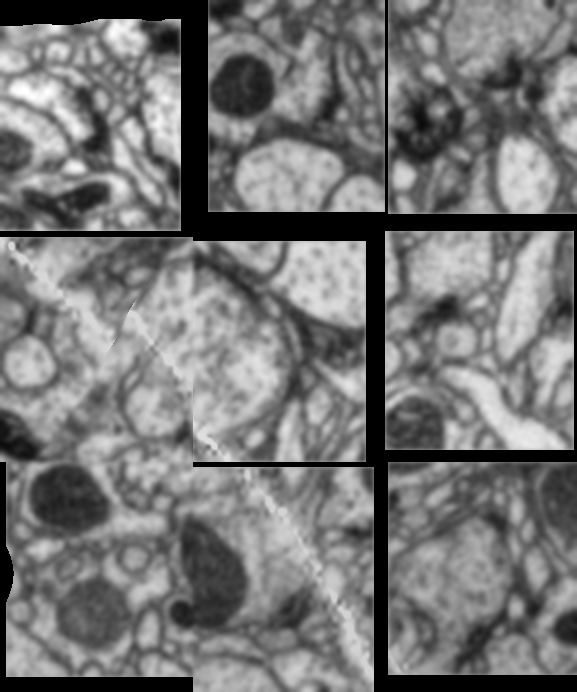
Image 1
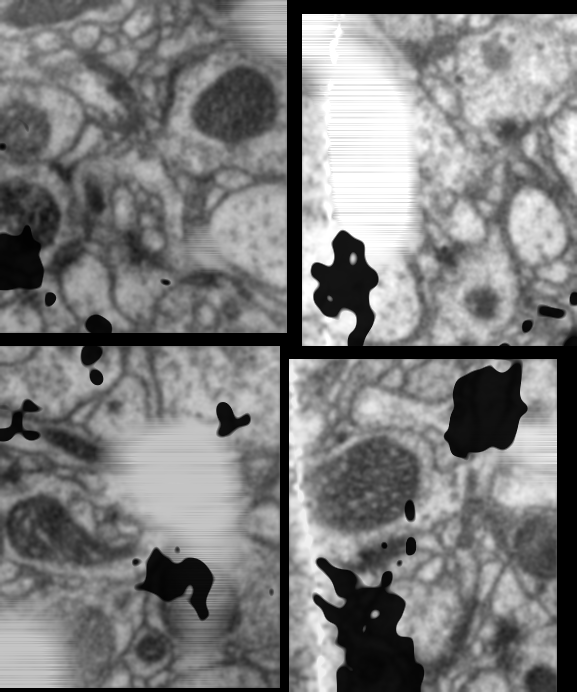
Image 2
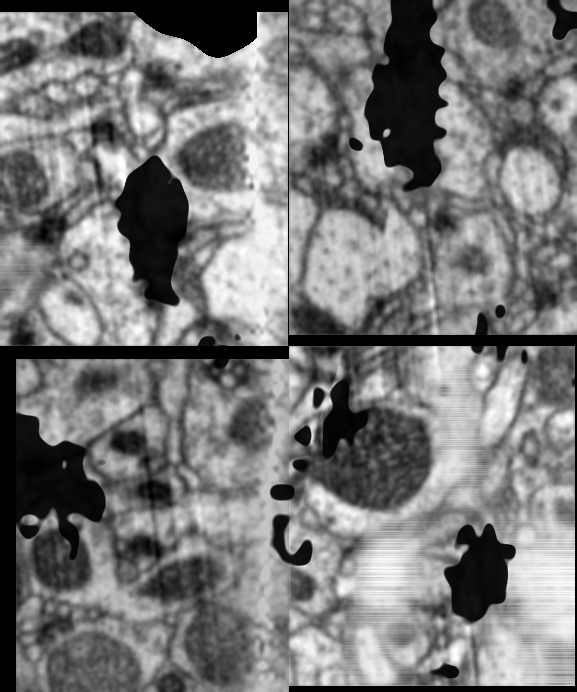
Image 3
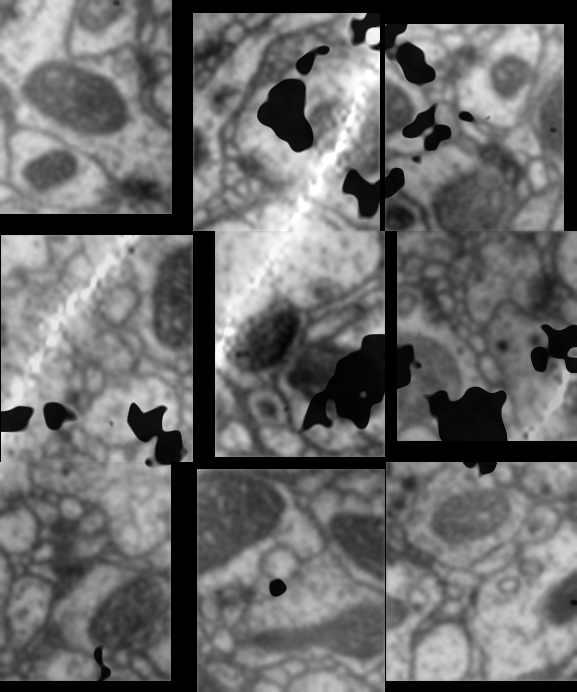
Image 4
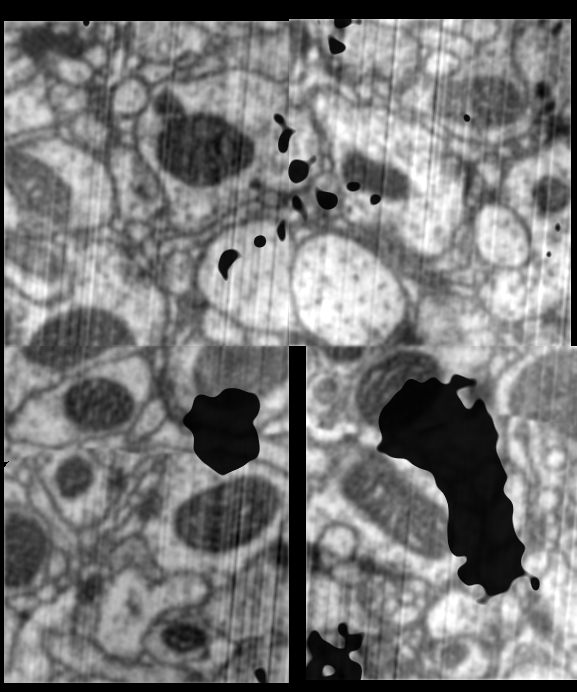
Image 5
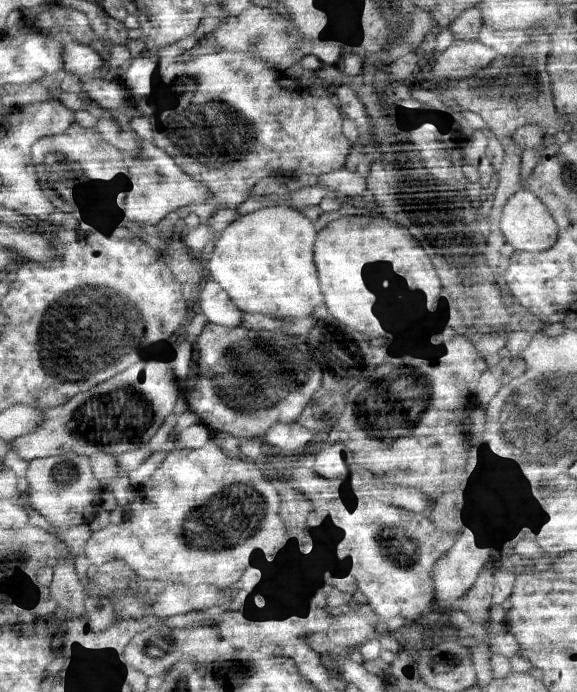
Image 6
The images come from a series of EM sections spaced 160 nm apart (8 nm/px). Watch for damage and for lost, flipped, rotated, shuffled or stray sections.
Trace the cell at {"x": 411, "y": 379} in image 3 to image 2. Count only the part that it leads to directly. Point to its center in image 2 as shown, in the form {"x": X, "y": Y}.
{"x": 441, "y": 378}

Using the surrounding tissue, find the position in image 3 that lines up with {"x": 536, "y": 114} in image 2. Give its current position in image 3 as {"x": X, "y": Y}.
{"x": 526, "y": 71}

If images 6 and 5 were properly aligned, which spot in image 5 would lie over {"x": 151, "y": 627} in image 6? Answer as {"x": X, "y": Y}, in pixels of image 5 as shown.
{"x": 171, "y": 618}

